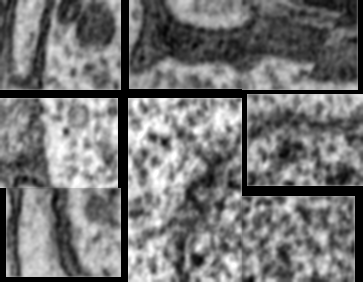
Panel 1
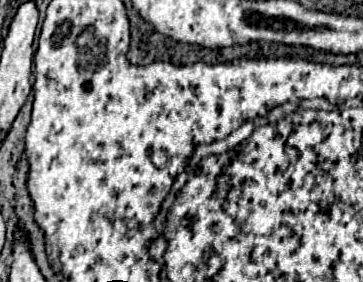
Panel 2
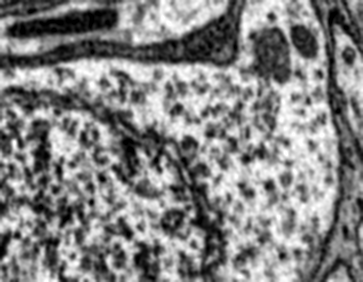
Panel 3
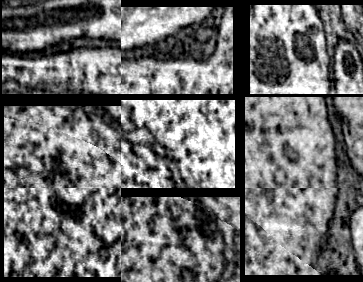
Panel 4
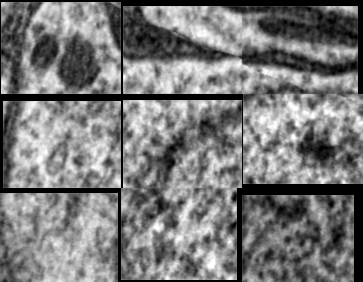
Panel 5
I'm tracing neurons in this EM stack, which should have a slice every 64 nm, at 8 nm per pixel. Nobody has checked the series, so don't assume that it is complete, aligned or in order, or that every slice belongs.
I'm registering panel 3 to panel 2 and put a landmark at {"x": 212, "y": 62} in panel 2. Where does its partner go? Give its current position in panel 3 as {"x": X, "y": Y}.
{"x": 150, "y": 62}

